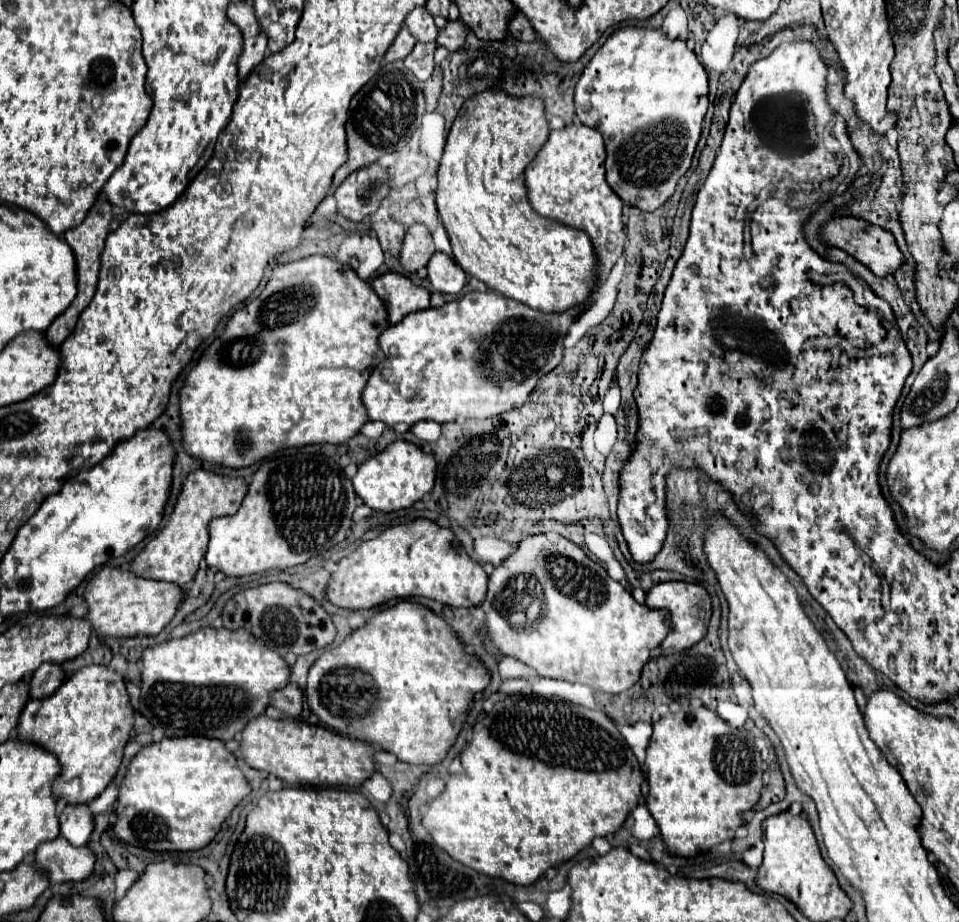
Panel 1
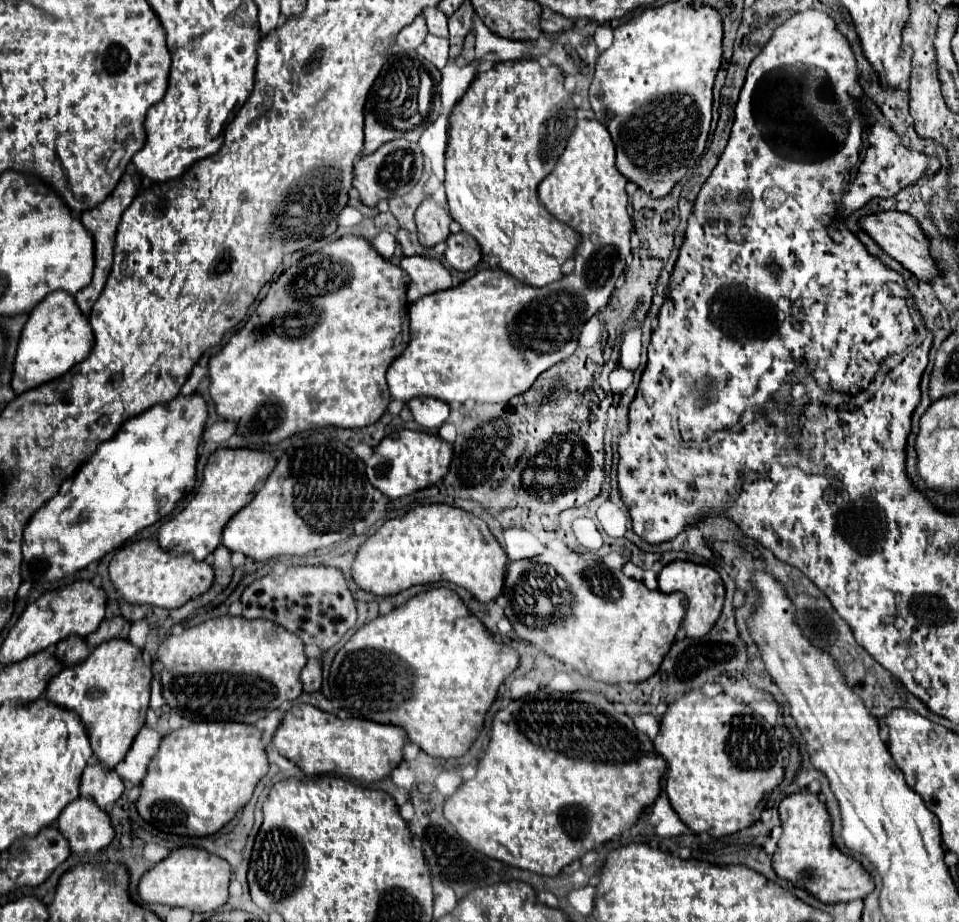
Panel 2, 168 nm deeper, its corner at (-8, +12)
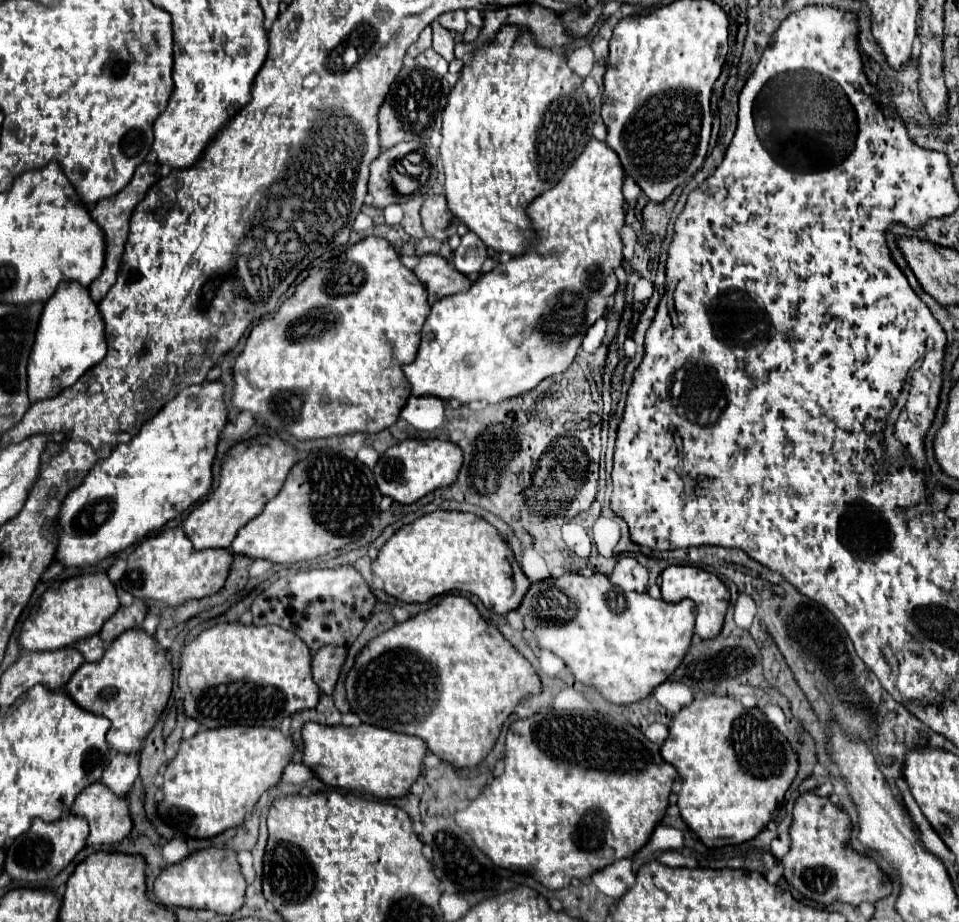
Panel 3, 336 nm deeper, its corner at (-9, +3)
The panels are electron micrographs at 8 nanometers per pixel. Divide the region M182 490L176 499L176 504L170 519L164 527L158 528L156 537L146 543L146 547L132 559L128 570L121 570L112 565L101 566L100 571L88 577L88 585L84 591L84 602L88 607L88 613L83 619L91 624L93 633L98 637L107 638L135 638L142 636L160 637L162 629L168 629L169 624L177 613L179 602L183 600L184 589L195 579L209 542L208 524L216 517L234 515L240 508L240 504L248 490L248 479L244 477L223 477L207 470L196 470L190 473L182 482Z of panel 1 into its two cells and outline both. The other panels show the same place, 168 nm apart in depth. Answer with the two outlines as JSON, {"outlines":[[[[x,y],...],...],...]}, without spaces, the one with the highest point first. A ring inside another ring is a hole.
{"outlines":[[[[196,470],[182,482],[182,490],[170,519],[164,527],[158,528],[156,537],[129,563],[129,573],[144,579],[167,581],[186,589],[195,579],[209,542],[208,524],[216,517],[234,515],[248,490],[248,479],[244,477],[223,477],[207,470]]],[[[101,566],[100,571],[88,577],[88,585],[84,591],[84,602],[88,613],[83,619],[91,624],[93,633],[98,637],[135,638],[142,636],[160,637],[162,629],[168,629],[169,624],[177,613],[179,602],[183,600],[184,589],[167,581],[144,579],[121,570],[117,566]]]]}

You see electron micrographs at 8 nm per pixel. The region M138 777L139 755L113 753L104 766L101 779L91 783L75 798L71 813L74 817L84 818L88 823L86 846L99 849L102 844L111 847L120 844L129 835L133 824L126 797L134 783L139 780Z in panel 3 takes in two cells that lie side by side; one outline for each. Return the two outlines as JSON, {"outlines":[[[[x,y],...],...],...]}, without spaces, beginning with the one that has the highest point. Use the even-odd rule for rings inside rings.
{"outlines":[[[[113,753],[109,756],[98,783],[111,790],[116,797],[124,798],[139,780],[138,777],[139,755]]],[[[98,781],[91,783],[87,789],[79,793],[74,804],[71,805],[71,813],[74,817],[81,817],[84,818],[84,821],[87,821],[86,846],[88,847],[99,849],[101,844],[106,847],[118,845],[129,835],[133,827],[126,797],[116,797],[115,794],[111,793],[111,790],[100,785]]]]}

